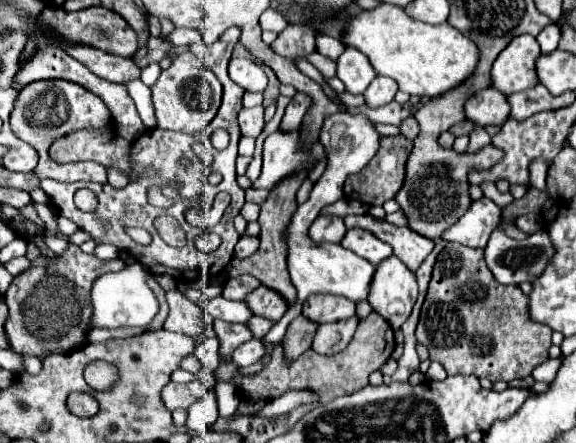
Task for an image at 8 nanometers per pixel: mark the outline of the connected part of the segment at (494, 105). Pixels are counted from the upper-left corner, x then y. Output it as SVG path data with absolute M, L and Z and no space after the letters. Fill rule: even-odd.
M489 87L483 91L477 91L467 103L465 103L465 115L469 121L487 127L487 125L503 125L503 121L509 119L509 101L507 97Z

